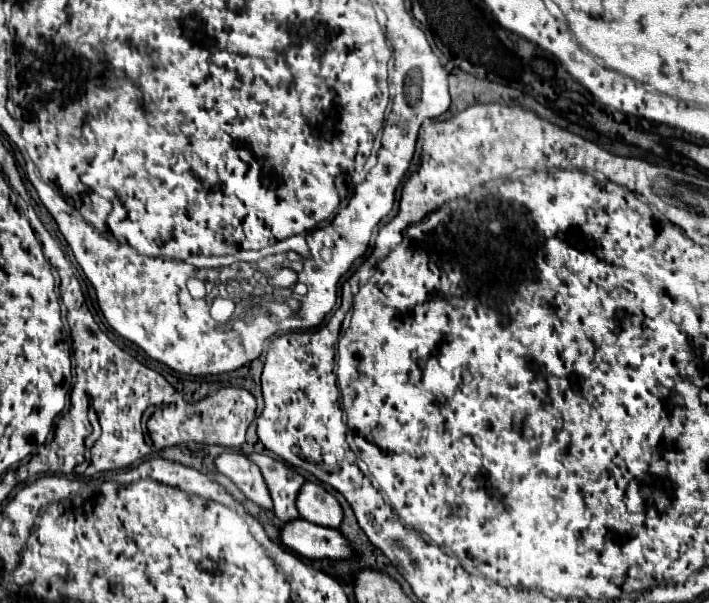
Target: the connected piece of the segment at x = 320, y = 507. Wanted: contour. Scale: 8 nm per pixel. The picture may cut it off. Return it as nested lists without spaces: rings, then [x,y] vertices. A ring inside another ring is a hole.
[[[306,482],[302,486],[298,496],[298,510],[302,512],[304,520],[326,528],[338,528],[344,518],[340,502],[320,484],[312,482]]]

